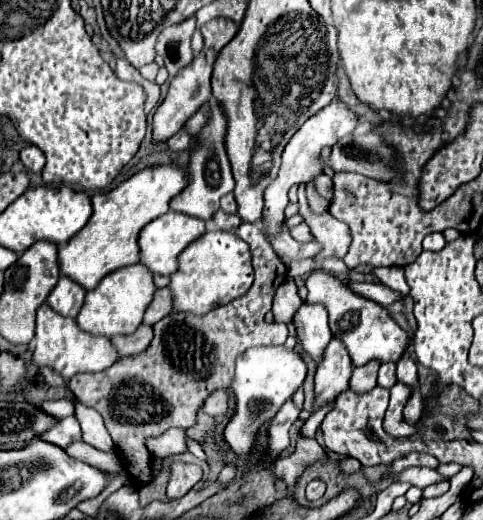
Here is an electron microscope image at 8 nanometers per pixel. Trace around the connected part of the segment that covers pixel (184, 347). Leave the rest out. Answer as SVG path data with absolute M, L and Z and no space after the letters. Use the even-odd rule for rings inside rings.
M242 223L238 229L234 229L234 233L244 239L250 245L252 251L252 263L254 263L254 283L248 289L246 295L220 305L216 309L212 309L206 315L194 315L194 313L170 313L168 317L160 319L154 325L154 339L148 345L148 349L144 349L138 355L132 357L120 357L110 369L100 371L100 373L80 373L74 375L70 381L70 389L74 393L74 397L96 409L102 417L104 417L104 425L108 429L108 433L112 435L114 441L114 449L120 455L120 461L124 461L124 469L128 471L130 479L132 475L139 487L147 486L152 483L156 476L152 470L153 456L146 449L146 439L148 437L158 437L164 431L168 431L170 427L194 427L198 421L198 413L204 405L204 401L208 399L208 395L212 395L218 389L228 389L232 385L234 379L234 361L240 353L244 353L244 349L248 347L256 347L256 345L284 345L286 337L288 337L288 327L286 325L276 325L276 323L266 323L264 315L272 309L272 297L276 293L278 281L284 281L286 269L280 261L280 257L274 253L272 245L264 239L262 231L254 225L254 223Z

